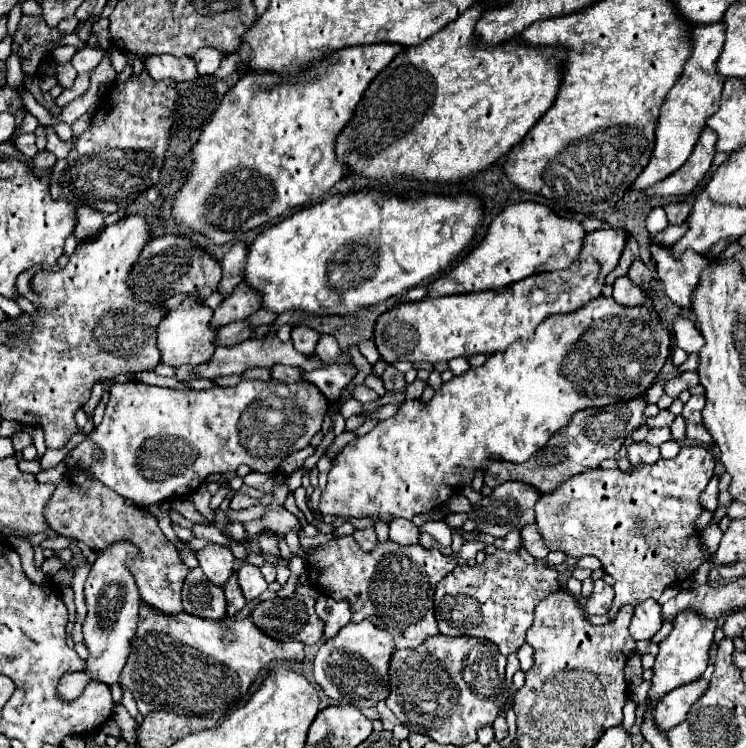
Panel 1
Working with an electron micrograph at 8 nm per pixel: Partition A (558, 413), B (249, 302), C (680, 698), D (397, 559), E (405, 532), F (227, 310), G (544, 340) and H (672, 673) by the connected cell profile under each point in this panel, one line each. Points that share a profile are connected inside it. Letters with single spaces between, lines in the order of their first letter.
A G
B F
C
D
E
H

